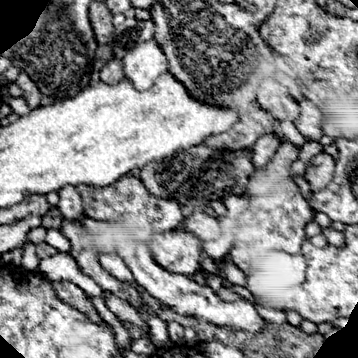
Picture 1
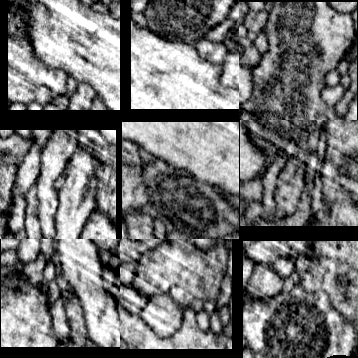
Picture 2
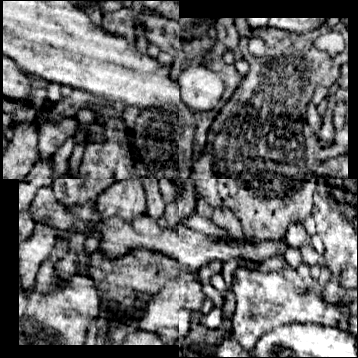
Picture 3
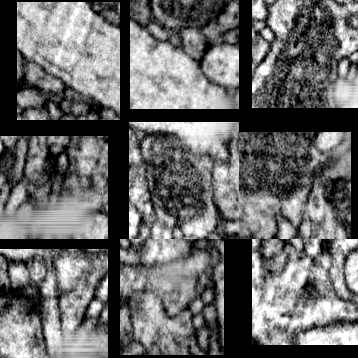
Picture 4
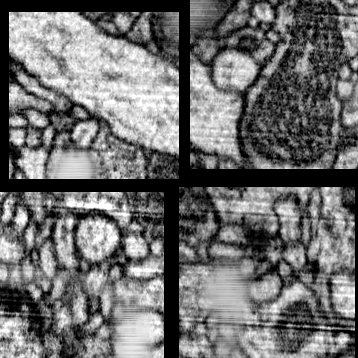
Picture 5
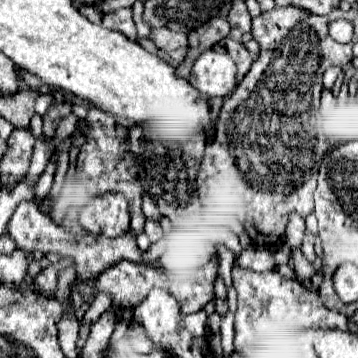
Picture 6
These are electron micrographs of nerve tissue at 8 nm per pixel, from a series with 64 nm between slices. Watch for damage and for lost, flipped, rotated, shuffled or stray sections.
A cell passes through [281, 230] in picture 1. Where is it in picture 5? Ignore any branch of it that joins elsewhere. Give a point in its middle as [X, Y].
[200, 288]

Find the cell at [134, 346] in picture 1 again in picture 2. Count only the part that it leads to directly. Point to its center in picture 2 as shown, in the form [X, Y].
[7, 258]

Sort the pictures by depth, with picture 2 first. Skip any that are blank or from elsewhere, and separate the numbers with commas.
2, 1, 5, 4, 6, 3

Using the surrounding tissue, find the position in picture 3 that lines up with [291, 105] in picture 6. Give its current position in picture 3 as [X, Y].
[281, 123]

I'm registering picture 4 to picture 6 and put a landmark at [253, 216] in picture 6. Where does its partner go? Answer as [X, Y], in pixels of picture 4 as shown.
[246, 229]

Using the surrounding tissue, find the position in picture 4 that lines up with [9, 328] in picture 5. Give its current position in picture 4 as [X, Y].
[9, 326]

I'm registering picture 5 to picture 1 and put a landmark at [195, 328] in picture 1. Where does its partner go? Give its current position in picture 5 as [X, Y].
[51, 306]

